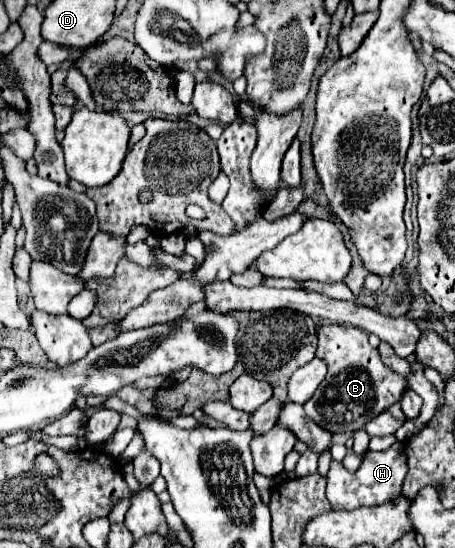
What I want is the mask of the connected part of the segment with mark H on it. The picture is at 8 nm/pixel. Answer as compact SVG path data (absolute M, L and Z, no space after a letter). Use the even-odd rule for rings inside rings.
M397 441L385 451L367 451L361 467L355 473L345 471L341 463L333 461L327 473L327 499L331 503L331 509L333 511L353 511L357 507L381 505L381 503L401 497L401 485L407 475L407 457L405 457L403 447L405 445Z

